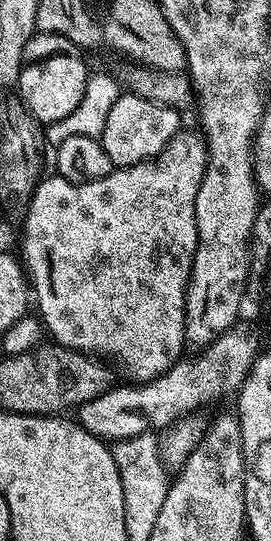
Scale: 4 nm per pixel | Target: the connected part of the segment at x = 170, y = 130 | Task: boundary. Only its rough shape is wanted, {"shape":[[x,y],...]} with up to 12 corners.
{"shape":[[132,94],[99,137],[117,168],[153,159],[182,127],[178,109]]}

